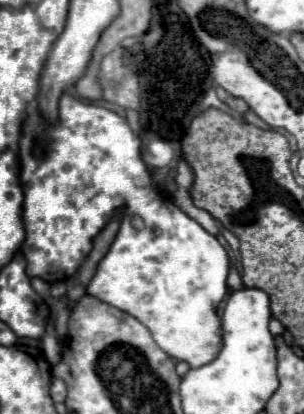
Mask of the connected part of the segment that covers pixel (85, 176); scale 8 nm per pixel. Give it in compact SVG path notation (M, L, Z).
M75 84L69 86L63 93L63 97L59 99L59 123L55 125L47 125L43 123L41 115L37 111L31 111L29 113L29 123L23 125L21 129L21 141L19 141L19 159L21 159L21 183L23 183L23 193L25 193L25 201L23 201L23 225L25 225L25 241L21 245L21 251L29 251L29 255L25 255L27 259L27 275L29 277L41 277L41 279L47 279L47 281L55 281L55 279L67 279L71 277L77 267L81 265L81 261L85 259L85 255L91 251L91 239L107 225L107 221L113 217L115 209L119 207L125 207L123 211L123 219L121 219L121 231L117 233L117 239L111 243L107 255L103 257L98 265L97 271L90 281L87 287L87 293L133 315L135 319L139 319L153 335L155 343L165 351L169 353L173 359L177 361L185 361L189 363L189 367L201 367L205 363L211 363L219 349L221 349L221 319L217 315L217 309L219 309L219 303L223 301L223 297L227 295L227 275L229 275L229 257L225 253L225 249L221 247L221 243L209 235L197 221L193 221L189 215L185 215L175 203L171 203L169 199L163 199L161 193L157 193L151 185L151 175L141 159L141 141L139 137L131 131L131 127L127 125L125 117L101 107L101 98L103 98L103 89L101 89L101 97L91 101L91 99L83 99L77 97L71 97L69 88L75 88Z

